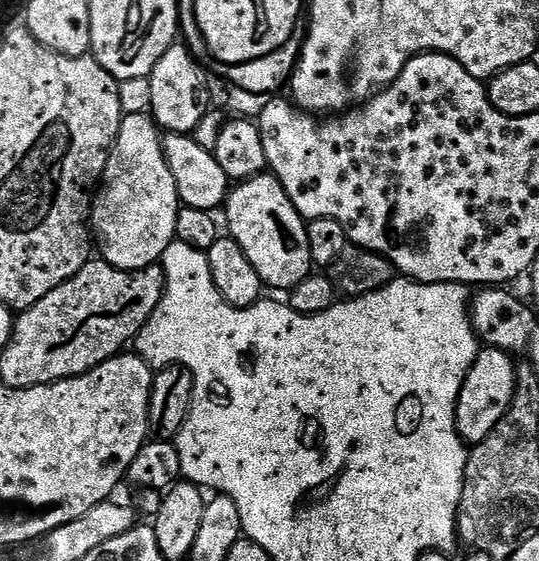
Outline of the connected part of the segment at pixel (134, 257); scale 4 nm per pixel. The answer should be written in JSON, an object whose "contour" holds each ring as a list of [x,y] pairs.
{"contour":[[[146,112],[127,113],[120,124],[120,132],[116,136],[114,146],[110,149],[106,170],[102,173],[102,181],[93,195],[90,208],[92,238],[96,243],[97,253],[98,250],[102,253],[99,254],[101,261],[121,270],[139,270],[155,265],[168,248],[168,244],[175,241],[176,216],[179,209],[176,180],[172,176],[172,168],[168,168],[164,138],[158,123]]]}

